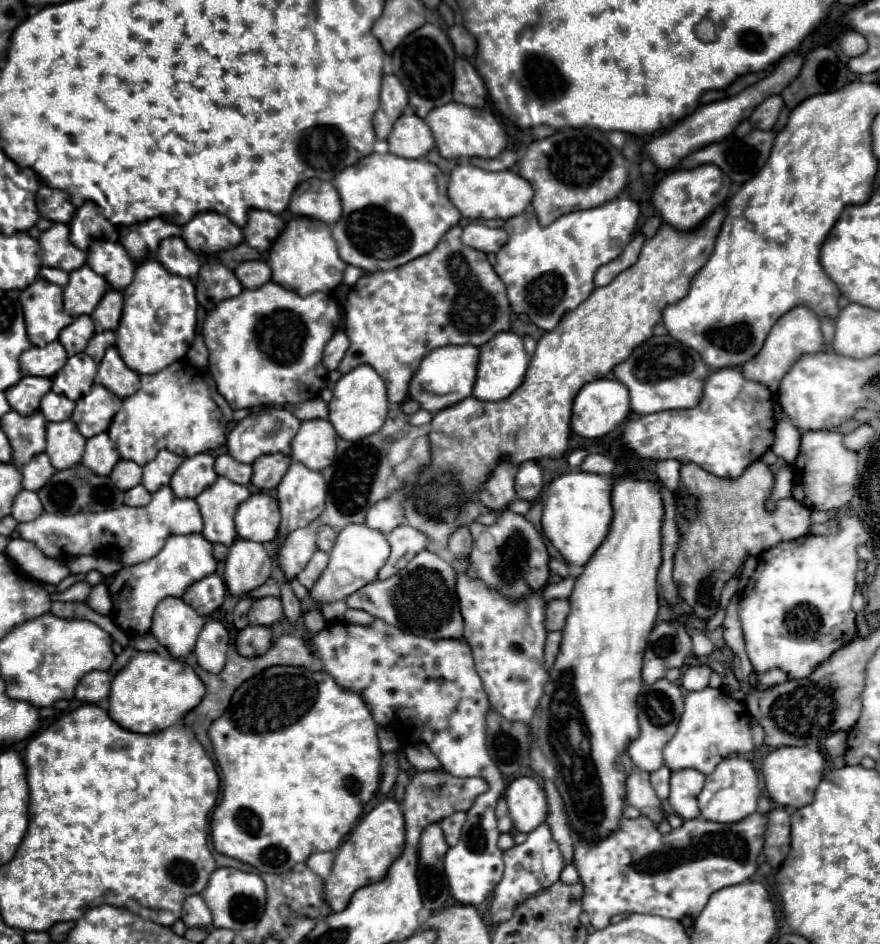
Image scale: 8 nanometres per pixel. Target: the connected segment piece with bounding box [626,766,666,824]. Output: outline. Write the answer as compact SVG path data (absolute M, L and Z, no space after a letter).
M636 766L626 780L626 804L638 808L640 814L648 816L654 824L660 824L666 818L662 800L654 794L654 788L650 786L650 774Z

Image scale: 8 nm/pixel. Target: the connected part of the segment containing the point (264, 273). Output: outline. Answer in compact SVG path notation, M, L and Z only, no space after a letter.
M252 260L252 262L242 262L236 270L236 278L240 280L240 284L244 288L258 288L264 286L266 282L270 282L270 266L266 262L260 260Z

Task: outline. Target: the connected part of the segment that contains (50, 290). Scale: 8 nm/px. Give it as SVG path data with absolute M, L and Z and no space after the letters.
M38 278L20 292L20 304L26 332L34 346L46 346L58 340L60 330L74 320L64 310L62 288L44 278Z

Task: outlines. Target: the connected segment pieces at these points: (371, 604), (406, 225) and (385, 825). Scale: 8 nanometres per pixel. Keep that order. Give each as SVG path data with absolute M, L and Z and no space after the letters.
M430 550L416 554L406 568L388 580L374 580L362 590L346 598L348 608L360 608L386 624L404 626L404 632L430 640L462 638L464 618L460 614L460 602L456 594L456 568Z
M370 154L348 166L334 178L334 186L342 198L342 218L332 226L332 238L336 240L340 258L364 272L380 272L394 270L398 266L408 264L410 260L424 256L436 248L442 236L460 222L458 208L448 200L446 186L448 176L440 172L440 168L428 160L406 160L394 154Z
M386 798L360 820L360 824L348 836L348 840L340 846L332 872L324 880L328 906L334 912L342 912L358 888L382 880L386 876L388 866L400 856L404 840L406 840L406 828L404 828L404 816L400 804L392 798Z

